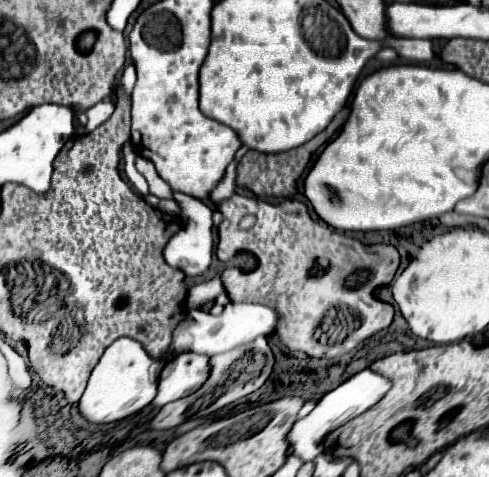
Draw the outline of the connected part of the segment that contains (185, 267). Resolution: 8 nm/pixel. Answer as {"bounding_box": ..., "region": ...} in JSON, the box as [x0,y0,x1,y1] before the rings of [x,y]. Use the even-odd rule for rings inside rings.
{"bounding_box":[166,192,212,275],"region":[[[174,192],[173,199],[178,201],[178,204],[181,207],[181,212],[179,214],[182,221],[188,221],[186,227],[182,227],[166,245],[166,263],[172,265],[172,267],[178,267],[182,269],[186,275],[198,275],[198,269],[208,269],[210,267],[210,261],[212,261],[212,211],[198,199],[190,197],[180,192]]]}

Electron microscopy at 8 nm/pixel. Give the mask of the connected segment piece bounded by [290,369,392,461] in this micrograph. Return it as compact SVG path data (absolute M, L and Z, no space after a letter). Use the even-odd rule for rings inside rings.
M364 369L360 373L356 373L354 377L350 377L348 381L344 381L342 385L338 385L336 389L332 389L330 393L326 393L314 407L314 411L304 417L304 419L298 419L290 431L290 445L292 445L292 453L296 457L300 457L302 461L314 461L318 455L322 455L324 447L324 439L338 427L346 425L348 421L352 421L354 417L366 413L370 407L374 407L388 391L390 391L390 379L370 371L370 369Z

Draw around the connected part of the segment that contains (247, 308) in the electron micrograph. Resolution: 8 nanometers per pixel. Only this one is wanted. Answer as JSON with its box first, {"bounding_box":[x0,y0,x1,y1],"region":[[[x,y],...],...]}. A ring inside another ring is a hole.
{"bounding_box":[172,303,278,355],"region":[[[228,303],[222,315],[210,315],[204,311],[192,311],[188,313],[188,319],[176,329],[174,333],[174,343],[172,343],[172,353],[200,353],[200,355],[218,355],[232,351],[240,345],[252,343],[256,337],[270,337],[276,333],[278,327],[278,311],[260,305],[260,303]]]}

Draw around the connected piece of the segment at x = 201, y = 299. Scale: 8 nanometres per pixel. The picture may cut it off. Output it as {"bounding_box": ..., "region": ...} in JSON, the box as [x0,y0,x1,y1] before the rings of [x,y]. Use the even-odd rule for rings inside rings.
{"bounding_box":[188,277,224,309],"region":[[[214,277],[210,281],[204,281],[204,283],[198,283],[198,285],[190,287],[190,291],[188,291],[188,305],[194,307],[194,309],[200,309],[202,305],[216,301],[216,297],[222,295],[222,293],[224,293],[222,279]]]}

